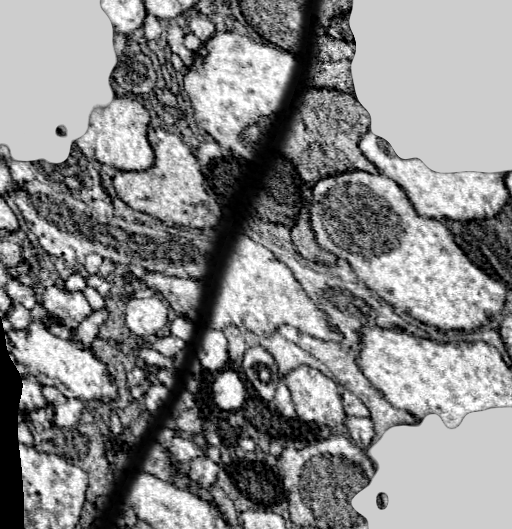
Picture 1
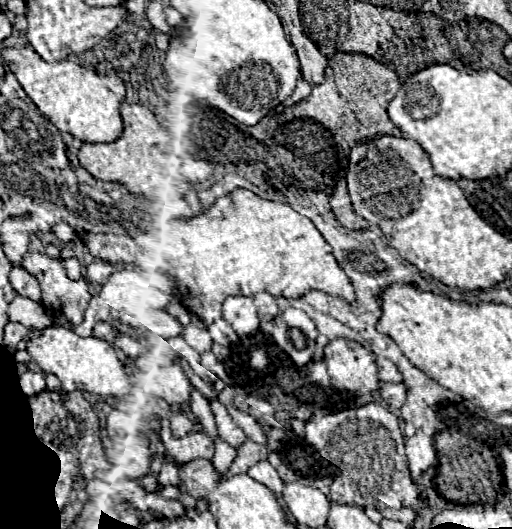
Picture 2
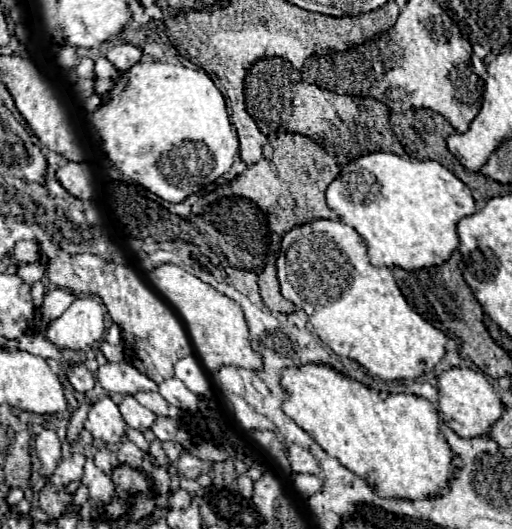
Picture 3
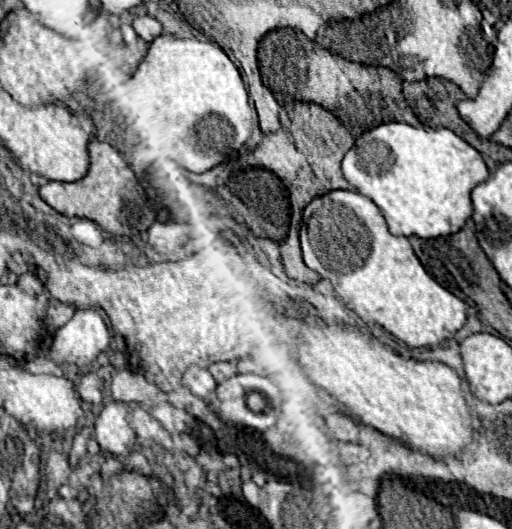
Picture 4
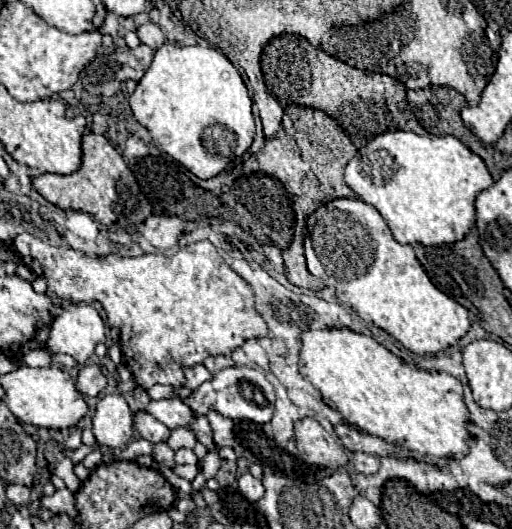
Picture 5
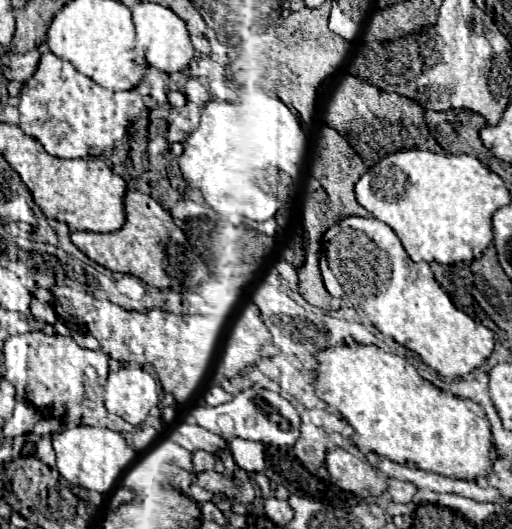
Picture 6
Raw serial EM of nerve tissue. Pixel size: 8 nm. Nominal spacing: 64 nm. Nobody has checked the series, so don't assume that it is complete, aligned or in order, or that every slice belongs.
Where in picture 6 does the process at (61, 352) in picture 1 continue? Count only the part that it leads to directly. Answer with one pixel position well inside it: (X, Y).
(98, 458)

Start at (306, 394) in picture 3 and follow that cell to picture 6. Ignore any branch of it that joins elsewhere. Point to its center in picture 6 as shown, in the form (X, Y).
(399, 415)

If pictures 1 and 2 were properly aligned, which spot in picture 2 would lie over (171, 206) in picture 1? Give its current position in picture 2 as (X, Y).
(137, 175)

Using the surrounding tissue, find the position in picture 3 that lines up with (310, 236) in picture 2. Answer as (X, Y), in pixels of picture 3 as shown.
(236, 315)

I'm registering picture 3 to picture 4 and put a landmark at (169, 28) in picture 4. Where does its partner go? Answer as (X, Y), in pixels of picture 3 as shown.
(150, 55)

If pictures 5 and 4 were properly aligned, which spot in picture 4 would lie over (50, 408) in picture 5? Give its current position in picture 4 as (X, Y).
(54, 416)

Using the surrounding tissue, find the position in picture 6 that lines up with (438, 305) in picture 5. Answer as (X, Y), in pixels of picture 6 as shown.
(461, 326)

